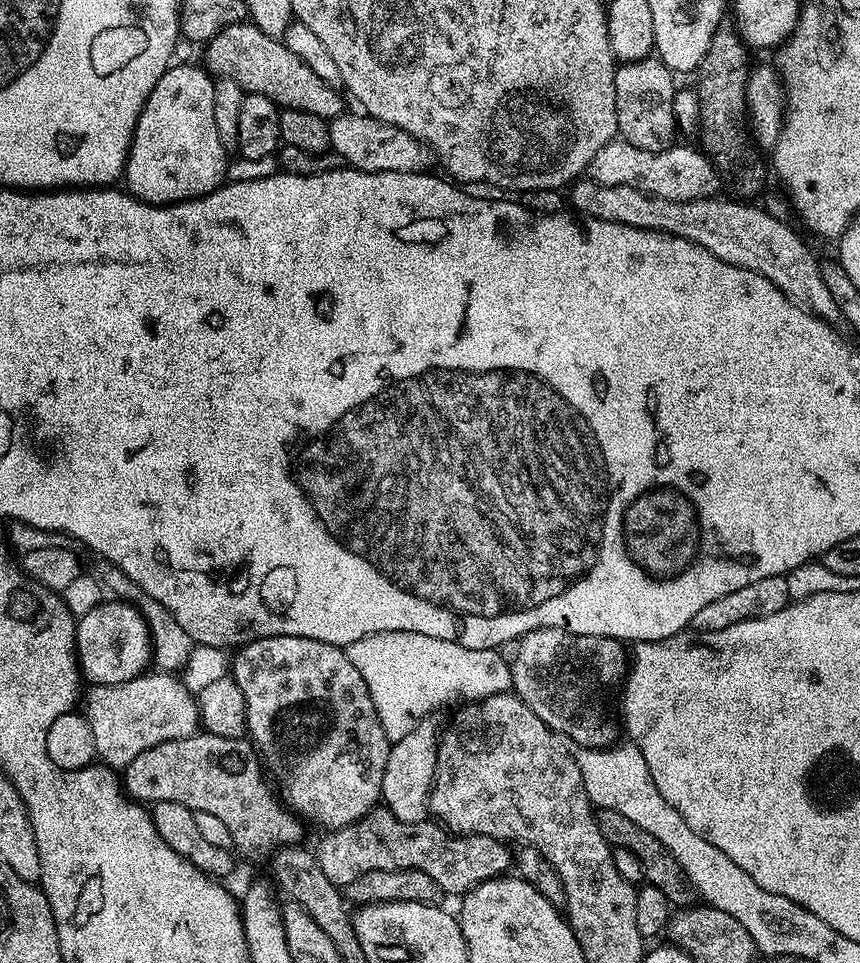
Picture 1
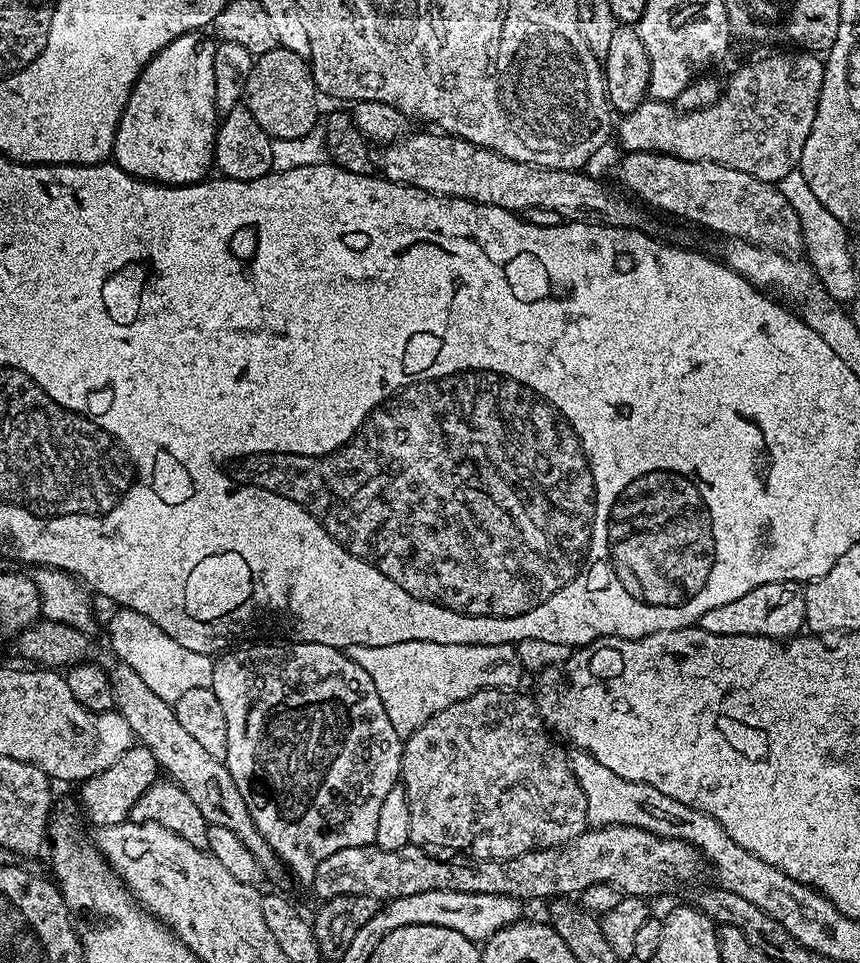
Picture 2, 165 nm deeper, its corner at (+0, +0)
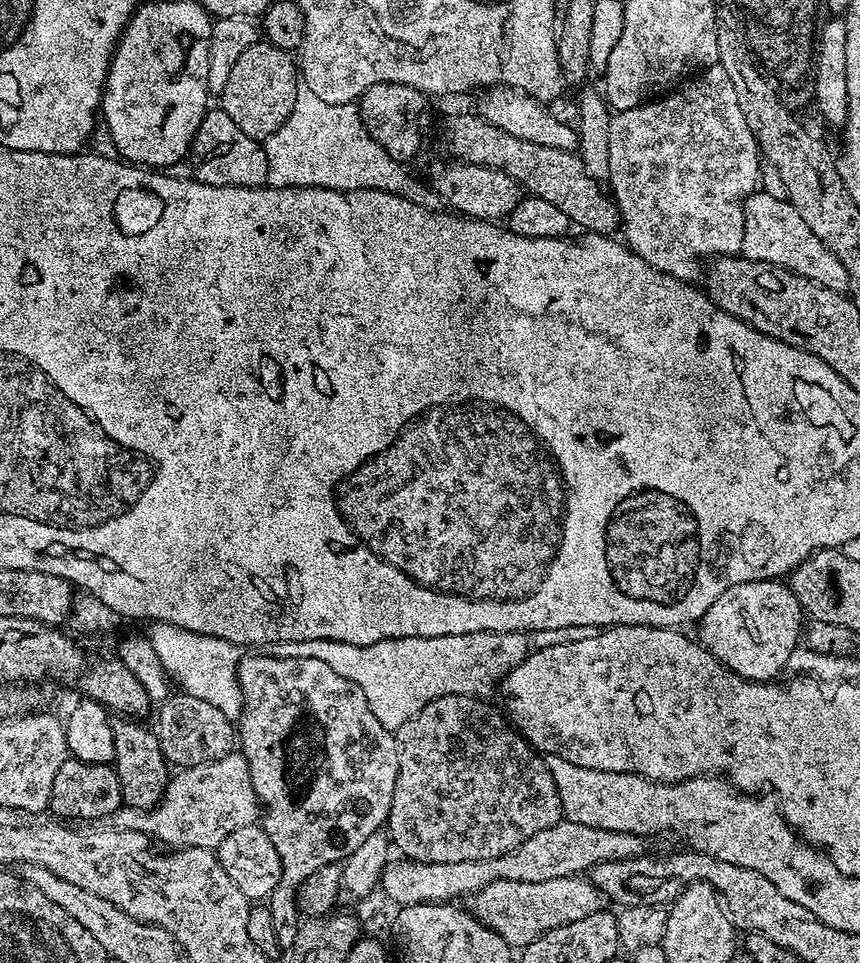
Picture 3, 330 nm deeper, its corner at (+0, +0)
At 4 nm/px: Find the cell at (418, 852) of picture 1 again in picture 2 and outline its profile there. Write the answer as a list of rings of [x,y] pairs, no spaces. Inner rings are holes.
[[[605,824],[589,827],[578,838],[567,840],[557,848],[542,848],[534,852],[523,852],[512,860],[472,860],[467,868],[464,864],[447,864],[427,856],[423,847],[409,843],[402,850],[382,850],[375,844],[354,846],[350,850],[338,850],[330,858],[319,862],[310,885],[316,891],[317,901],[323,902],[339,896],[372,896],[377,902],[387,902],[394,898],[406,898],[406,894],[422,894],[426,890],[458,890],[462,894],[502,894],[521,902],[549,898],[572,898],[586,891],[596,883],[606,883],[624,896],[660,896],[675,886],[676,880],[692,880],[700,872],[702,857],[692,844],[685,840],[672,840],[669,836],[659,836],[647,832],[645,828],[635,828],[625,824]]]

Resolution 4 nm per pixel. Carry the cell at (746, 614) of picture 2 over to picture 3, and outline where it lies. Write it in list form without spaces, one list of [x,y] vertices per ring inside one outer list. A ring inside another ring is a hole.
[[[780,580],[742,582],[718,594],[714,606],[700,616],[698,642],[744,680],[772,682],[780,671],[787,669],[790,654],[801,643],[800,616],[800,603],[787,583]]]

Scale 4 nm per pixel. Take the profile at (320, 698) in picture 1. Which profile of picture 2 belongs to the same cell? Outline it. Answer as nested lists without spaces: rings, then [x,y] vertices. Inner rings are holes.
[[[283,642],[284,644],[252,644],[249,648],[236,648],[233,652],[225,651],[215,657],[212,665],[212,689],[218,694],[218,702],[222,702],[222,710],[226,713],[226,758],[225,766],[230,770],[230,778],[234,778],[234,786],[238,786],[238,794],[242,794],[242,802],[250,810],[255,825],[283,861],[287,871],[295,878],[311,885],[319,862],[330,858],[330,854],[338,854],[338,850],[350,850],[354,846],[375,844],[378,830],[378,814],[382,810],[382,802],[392,788],[397,787],[401,779],[400,767],[404,753],[404,740],[394,730],[390,718],[386,718],[386,706],[382,706],[382,698],[378,698],[378,690],[374,690],[374,678],[348,657],[347,651],[334,646],[321,644],[302,644],[299,642]]]

